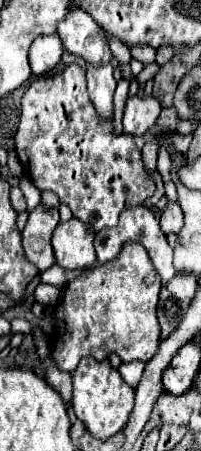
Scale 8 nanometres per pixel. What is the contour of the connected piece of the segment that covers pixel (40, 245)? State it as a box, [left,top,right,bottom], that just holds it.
[21,205,59,271]

